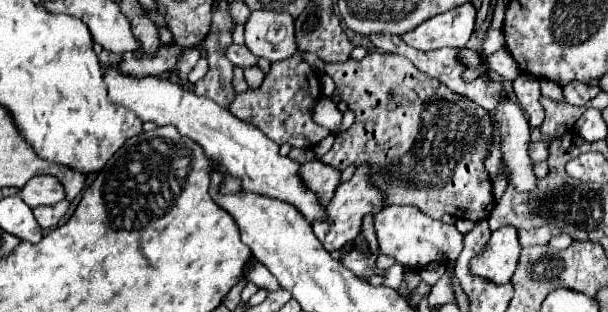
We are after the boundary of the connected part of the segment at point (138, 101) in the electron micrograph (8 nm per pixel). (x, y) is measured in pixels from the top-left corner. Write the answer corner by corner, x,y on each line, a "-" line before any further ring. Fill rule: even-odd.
110,64
104,70
104,84
108,88
108,100
112,100
112,104
136,112
136,116
144,122
150,120
158,126
172,124
178,128
180,134
196,140
204,148
206,156
216,162
220,170
228,170
232,176
238,176
242,180
246,192
256,192
268,198
288,202
308,222
324,220
324,216
328,216
324,214
324,206
320,204
316,192
306,188
304,180
300,180
300,164
288,156
282,156
280,146
276,142
268,140
268,136
264,136
256,126
232,116
228,108
222,108
208,98
200,98
194,92
184,90
180,84
158,76
124,76
116,68
116,64

